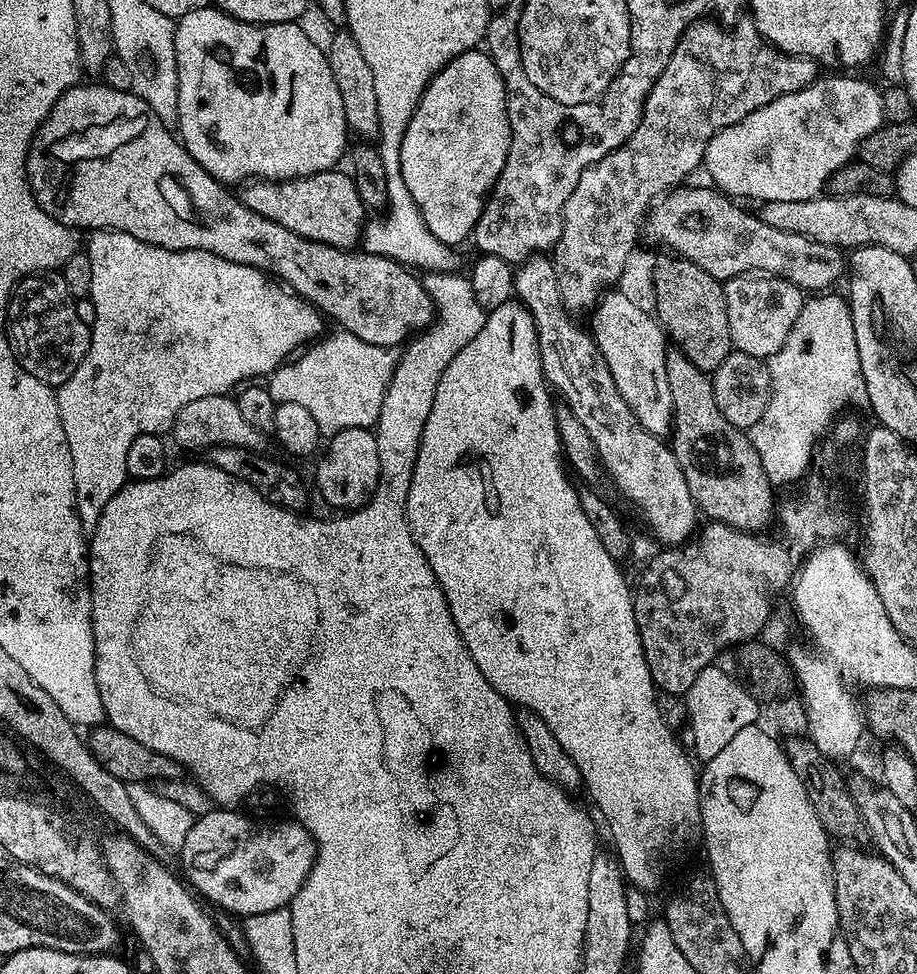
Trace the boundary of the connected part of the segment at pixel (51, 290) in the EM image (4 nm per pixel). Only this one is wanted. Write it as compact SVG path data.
M60 274L24 277L17 284L12 301L8 304L10 343L16 353L16 361L34 374L34 378L53 386L64 384L66 378L74 374L92 341L89 321L80 317L76 304Z

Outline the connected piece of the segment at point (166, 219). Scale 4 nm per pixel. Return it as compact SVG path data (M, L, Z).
M78 82L73 88L68 88L58 98L58 102L50 110L50 114L45 118L40 129L36 132L36 137L32 139L32 145L28 151L28 184L32 192L36 195L38 206L46 210L58 222L77 230L111 230L114 232L125 232L134 238L138 238L147 244L169 248L175 252L182 250L206 250L210 254L218 254L230 262L238 262L246 266L254 266L261 272L271 274L277 281L283 282L301 300L308 301L313 308L319 310L329 321L332 320L343 331L354 334L354 338L362 338L362 342L370 342L374 346L383 348L396 348L403 345L413 334L419 334L433 323L434 305L432 297L424 289L421 277L413 274L405 265L399 264L397 260L391 260L385 256L373 256L363 250L345 250L334 248L331 244L323 244L317 240L307 240L304 236L294 234L294 230L286 230L286 226L278 226L278 222L270 222L270 218L262 218L254 214L241 202L239 195L232 196L227 187L221 181L215 180L207 170L201 166L193 156L184 149L183 143L178 139L177 133L167 124L163 124L146 106L146 102L135 92L123 92L114 90L109 84L97 82L97 84L84 84Z

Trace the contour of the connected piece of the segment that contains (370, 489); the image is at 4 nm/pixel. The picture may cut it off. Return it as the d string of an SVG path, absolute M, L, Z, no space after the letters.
M351 428L335 433L328 444L324 461L316 468L316 488L320 496L336 510L355 510L367 505L380 481L378 442L371 428Z

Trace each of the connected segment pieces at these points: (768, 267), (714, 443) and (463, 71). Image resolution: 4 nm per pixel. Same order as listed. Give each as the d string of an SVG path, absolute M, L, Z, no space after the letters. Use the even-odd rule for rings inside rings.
M680 186L669 191L649 211L643 225L642 232L645 237L649 236L656 244L665 244L665 249L671 250L677 256L694 262L706 274L710 274L715 280L721 282L743 276L745 274L767 274L780 276L791 284L796 284L805 293L820 294L828 288L840 275L846 272L846 256L839 248L832 248L829 244L814 242L809 236L802 234L786 234L786 230L774 230L759 215L747 212L739 203L733 202L725 193L715 187L688 188Z
M670 350L666 354L666 376L670 378L670 394L674 398L672 411L672 431L670 447L682 466L682 474L686 474L686 486L690 486L690 494L696 500L697 509L708 515L709 521L718 524L729 524L740 532L759 533L768 523L773 523L778 512L778 499L772 491L772 479L762 466L762 458L754 450L749 433L742 428L736 428L726 418L722 418L722 410L718 410L718 402L714 402L712 378L709 373L698 370L686 354L679 350Z
M484 50L464 52L454 58L426 86L406 134L402 134L402 188L408 191L407 199L418 206L428 229L443 244L460 246L464 239L476 231L480 212L496 185L496 179L506 166L512 141L512 127L508 117L508 91L504 79L492 57Z

